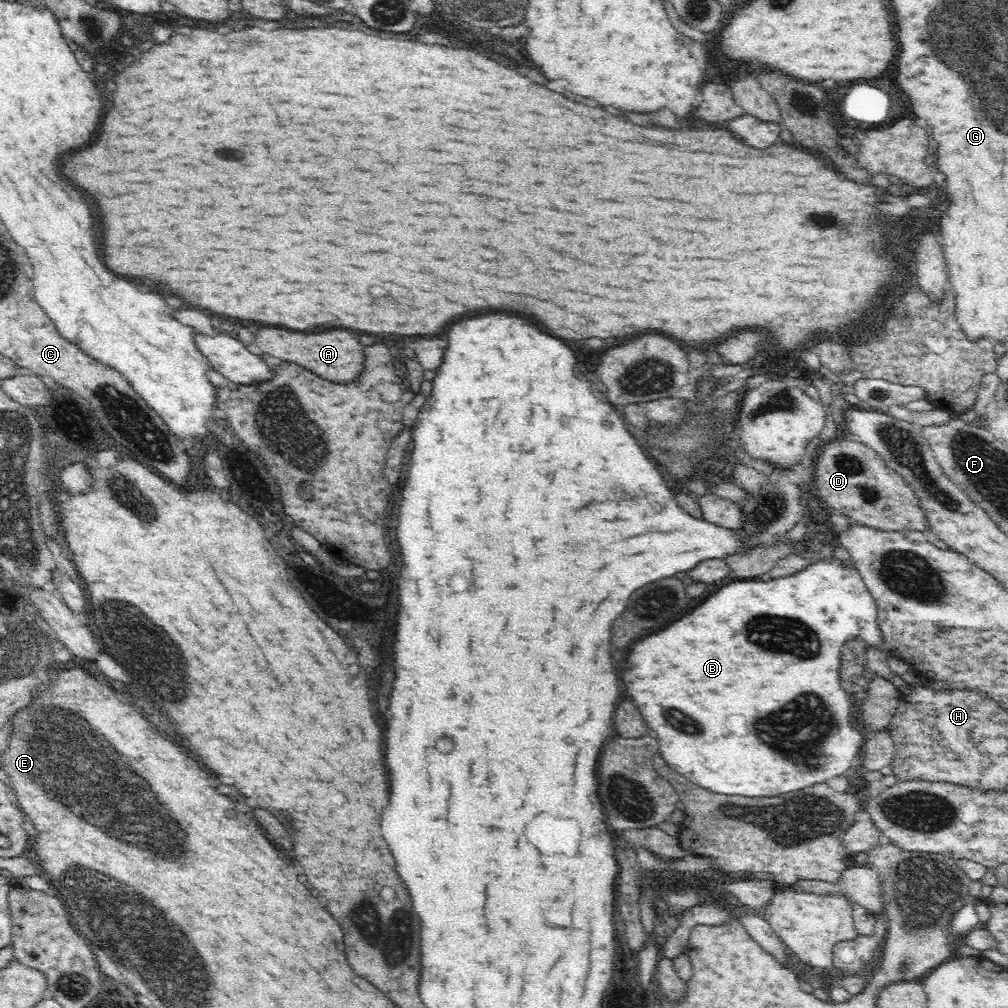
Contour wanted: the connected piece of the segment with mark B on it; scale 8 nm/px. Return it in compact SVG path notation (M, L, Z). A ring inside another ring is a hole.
M824 556L814 560L810 566L804 567L796 574L786 575L784 578L774 578L772 582L736 581L724 586L720 592L710 596L700 608L696 608L690 616L674 622L670 628L666 628L654 636L642 638L640 642L632 644L630 656L622 666L622 678L624 678L624 688L636 700L644 720L658 734L662 758L666 761L666 765L670 765L670 768L674 769L674 772L704 789L721 795L748 796L748 798L786 796L791 792L810 788L818 783L825 783L826 780L844 774L846 770L850 770L854 758L860 752L860 746L864 744L858 730L854 730L854 726L850 722L852 720L850 700L840 688L840 656L842 648L851 641L862 641L867 647L888 652L882 630L879 627L878 606L872 598L872 593L863 584L858 569L847 561ZM666 714L678 714L674 724L672 724L672 718L666 718Z

